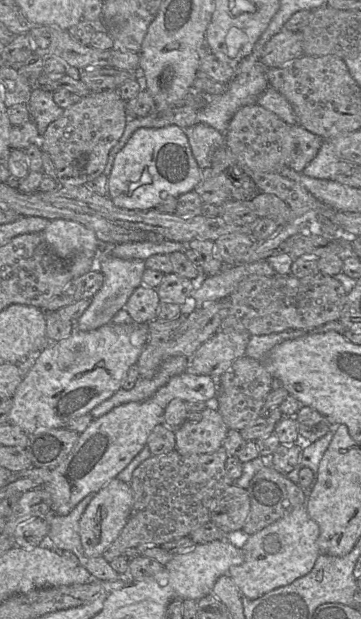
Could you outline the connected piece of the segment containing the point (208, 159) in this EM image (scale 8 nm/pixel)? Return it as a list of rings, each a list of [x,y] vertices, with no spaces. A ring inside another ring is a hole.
[[[205,123],[192,125],[184,131],[199,167],[201,169],[211,167],[215,150],[224,144],[223,133]]]

